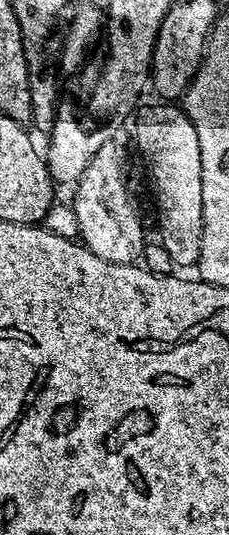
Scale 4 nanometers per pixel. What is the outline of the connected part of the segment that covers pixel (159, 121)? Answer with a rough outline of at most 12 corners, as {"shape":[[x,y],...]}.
{"shape":[[179,105],[131,123],[158,241],[195,267],[204,227],[198,134]]}

